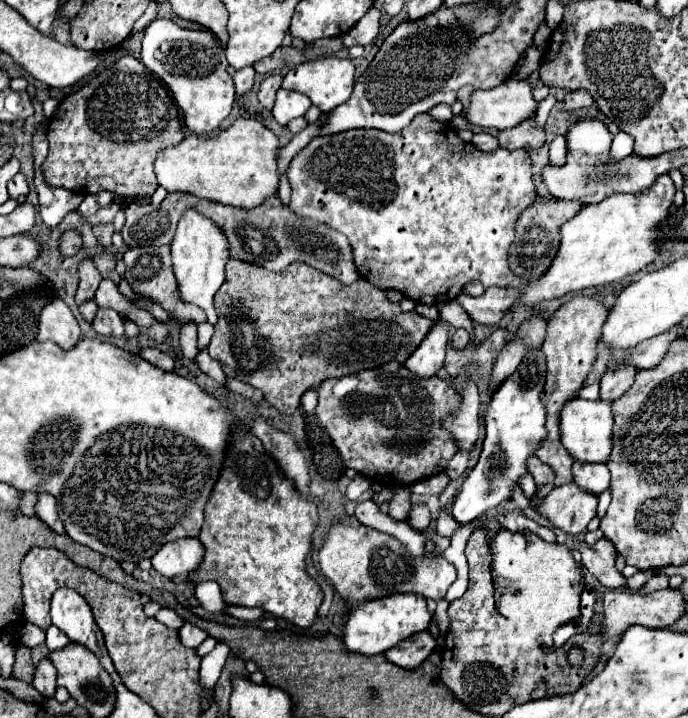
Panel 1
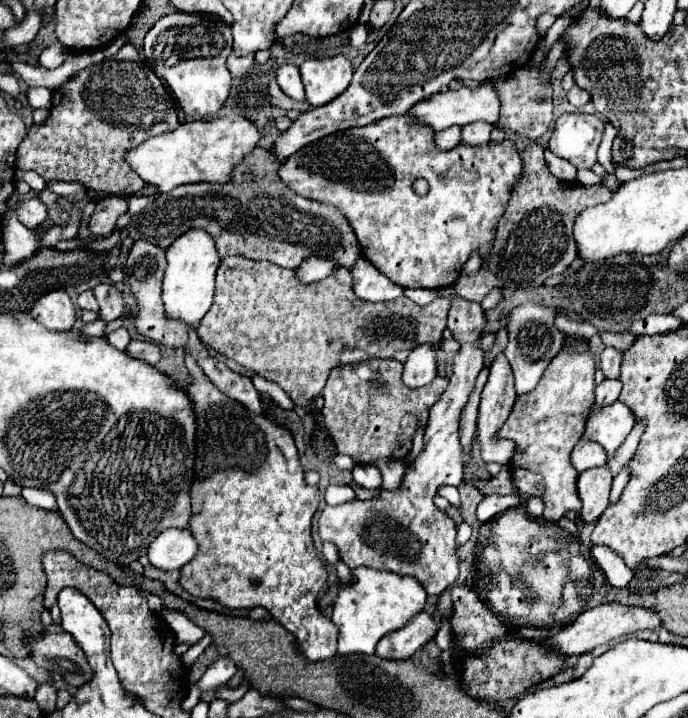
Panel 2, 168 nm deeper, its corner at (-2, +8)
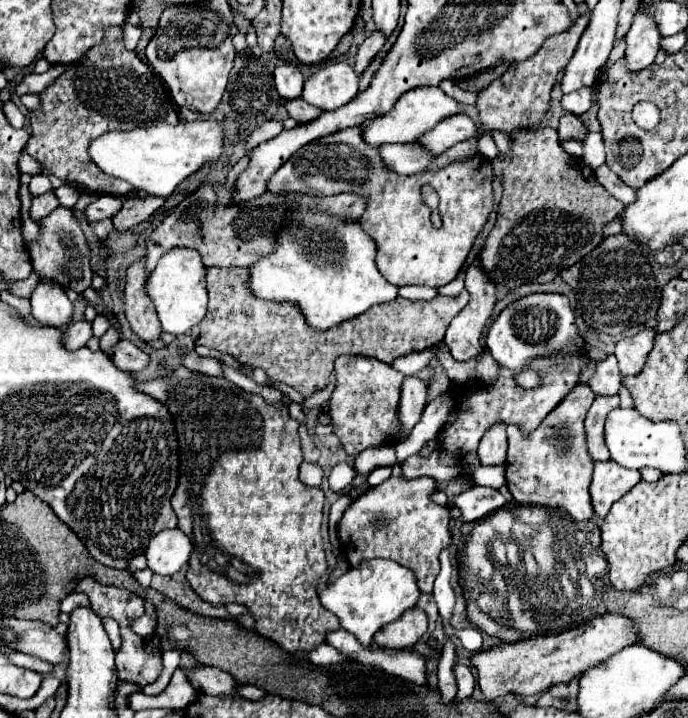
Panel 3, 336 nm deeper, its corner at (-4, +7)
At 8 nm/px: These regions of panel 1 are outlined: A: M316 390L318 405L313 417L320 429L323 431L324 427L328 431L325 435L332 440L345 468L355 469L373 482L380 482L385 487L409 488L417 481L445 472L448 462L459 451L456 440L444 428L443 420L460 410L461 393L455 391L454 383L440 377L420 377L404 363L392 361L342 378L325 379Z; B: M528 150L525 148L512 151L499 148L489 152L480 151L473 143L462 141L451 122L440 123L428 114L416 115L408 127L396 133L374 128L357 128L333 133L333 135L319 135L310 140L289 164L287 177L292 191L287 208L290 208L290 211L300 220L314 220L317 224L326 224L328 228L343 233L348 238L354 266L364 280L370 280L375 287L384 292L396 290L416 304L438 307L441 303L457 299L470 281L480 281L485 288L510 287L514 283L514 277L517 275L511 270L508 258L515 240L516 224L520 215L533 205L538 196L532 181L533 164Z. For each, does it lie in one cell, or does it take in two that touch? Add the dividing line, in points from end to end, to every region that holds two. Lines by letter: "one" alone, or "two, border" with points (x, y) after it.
A: one
B: one

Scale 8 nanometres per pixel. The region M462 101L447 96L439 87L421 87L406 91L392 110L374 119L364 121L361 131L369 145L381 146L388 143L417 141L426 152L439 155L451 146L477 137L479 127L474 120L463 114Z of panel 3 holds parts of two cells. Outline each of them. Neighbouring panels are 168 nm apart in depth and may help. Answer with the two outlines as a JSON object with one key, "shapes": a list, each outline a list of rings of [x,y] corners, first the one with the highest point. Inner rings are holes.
{"shapes":[[[[439,87],[413,88],[399,98],[392,110],[374,119],[364,121],[361,125],[361,131],[366,143],[373,146],[387,145],[388,143],[412,143],[417,141],[420,135],[426,134],[433,127],[436,127],[437,123],[442,122],[445,118],[463,114],[462,103],[456,98],[447,96]]],[[[456,114],[437,123],[436,127],[420,135],[417,143],[426,149],[426,152],[439,155],[451,146],[477,137],[479,127],[466,114]]]]}

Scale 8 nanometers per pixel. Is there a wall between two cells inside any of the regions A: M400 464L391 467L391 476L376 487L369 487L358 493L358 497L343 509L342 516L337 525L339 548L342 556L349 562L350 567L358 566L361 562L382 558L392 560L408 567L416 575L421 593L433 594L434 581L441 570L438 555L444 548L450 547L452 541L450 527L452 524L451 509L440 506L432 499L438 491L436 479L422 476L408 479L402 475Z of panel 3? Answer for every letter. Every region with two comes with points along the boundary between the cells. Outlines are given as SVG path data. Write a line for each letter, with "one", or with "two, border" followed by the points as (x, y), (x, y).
A: one

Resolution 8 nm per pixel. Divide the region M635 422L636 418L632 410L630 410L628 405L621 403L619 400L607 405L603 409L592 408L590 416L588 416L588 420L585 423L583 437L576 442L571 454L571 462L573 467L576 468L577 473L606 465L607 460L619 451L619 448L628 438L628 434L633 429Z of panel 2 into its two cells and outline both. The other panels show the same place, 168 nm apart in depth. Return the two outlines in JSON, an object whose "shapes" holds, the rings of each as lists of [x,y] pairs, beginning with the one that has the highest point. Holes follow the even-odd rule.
{"shapes":[[[[617,400],[603,409],[592,408],[583,436],[599,443],[609,459],[619,451],[635,422],[636,418],[628,405]]],[[[584,436],[576,442],[571,454],[571,462],[577,473],[607,464],[606,450],[599,443]]]]}

